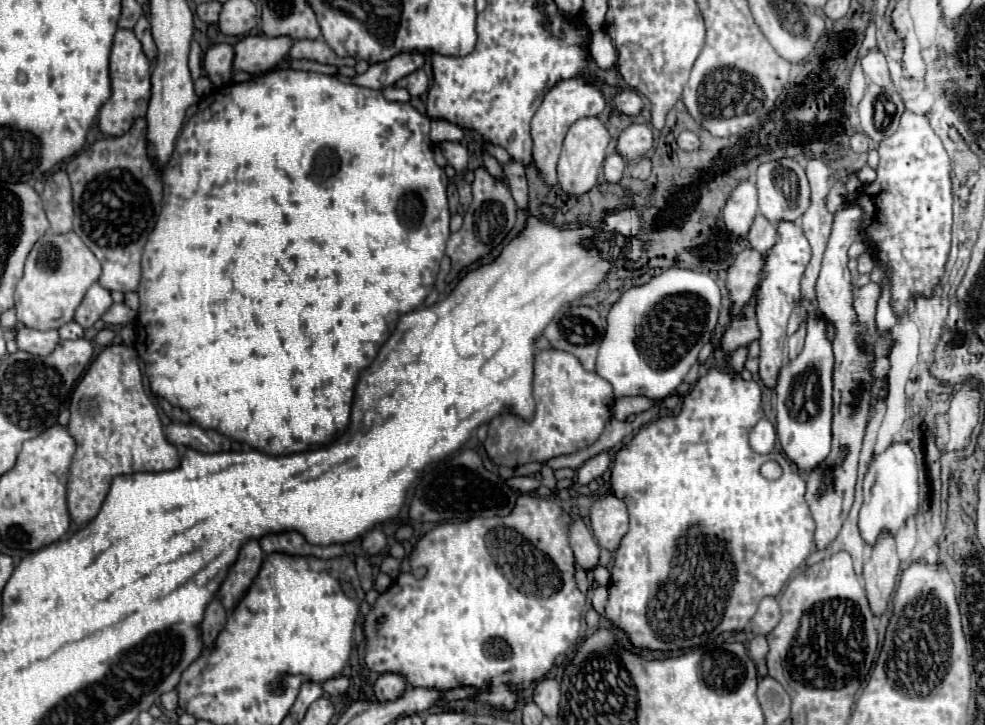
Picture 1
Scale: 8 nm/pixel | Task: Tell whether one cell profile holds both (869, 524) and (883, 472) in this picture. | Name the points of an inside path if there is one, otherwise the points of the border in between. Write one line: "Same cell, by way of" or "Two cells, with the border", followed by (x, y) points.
Same cell, by way of (882, 498)

